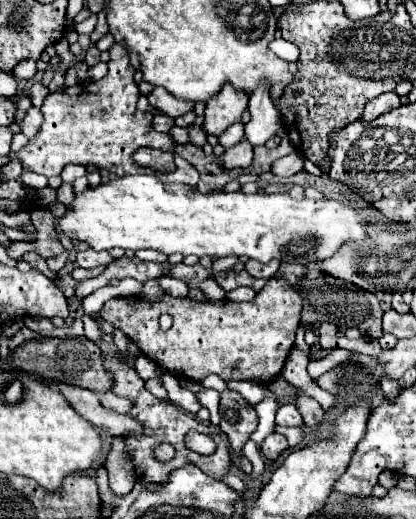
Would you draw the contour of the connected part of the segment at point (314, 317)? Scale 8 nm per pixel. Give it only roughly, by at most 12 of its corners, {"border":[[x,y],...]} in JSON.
{"border":[[280,264],[302,322],[382,336],[376,294],[314,264]]}

